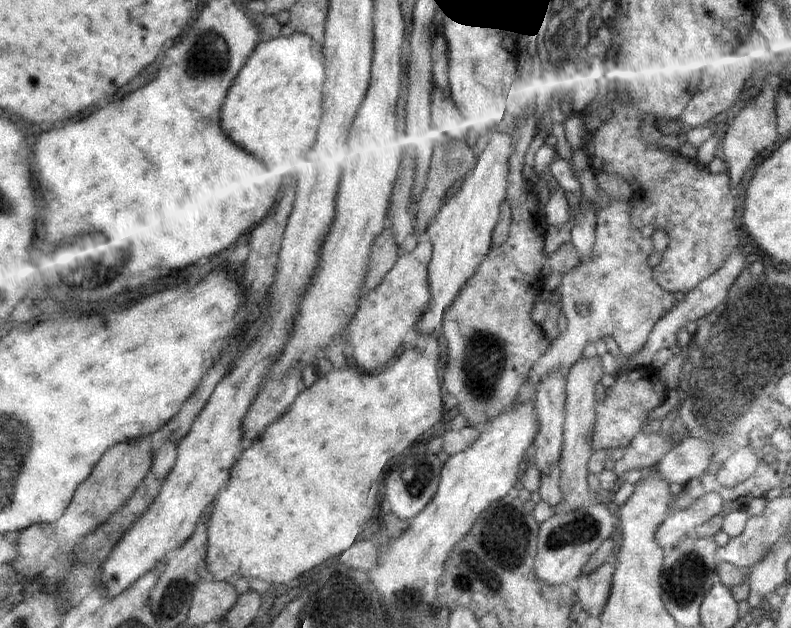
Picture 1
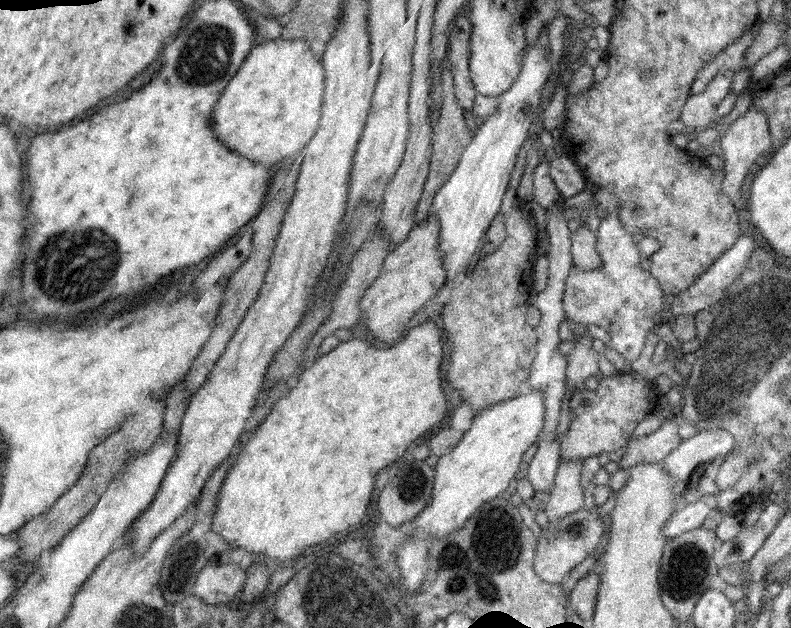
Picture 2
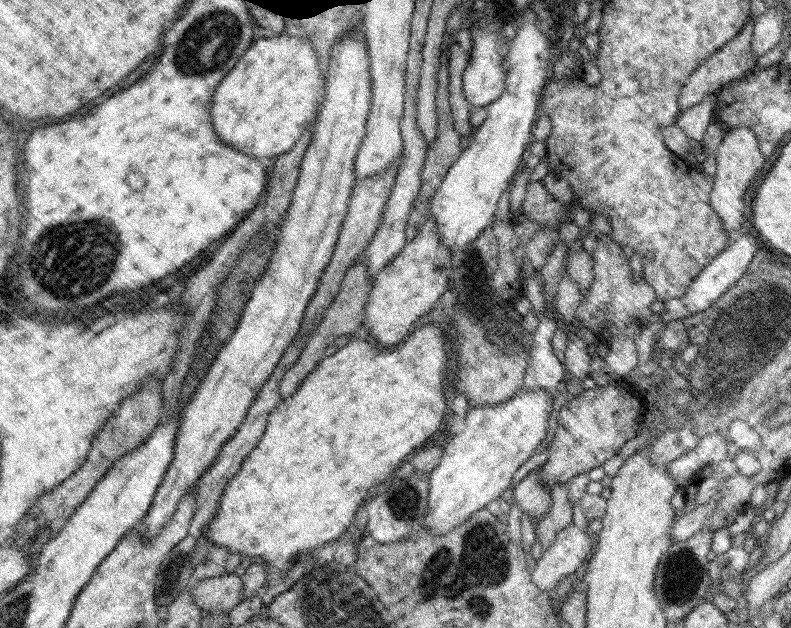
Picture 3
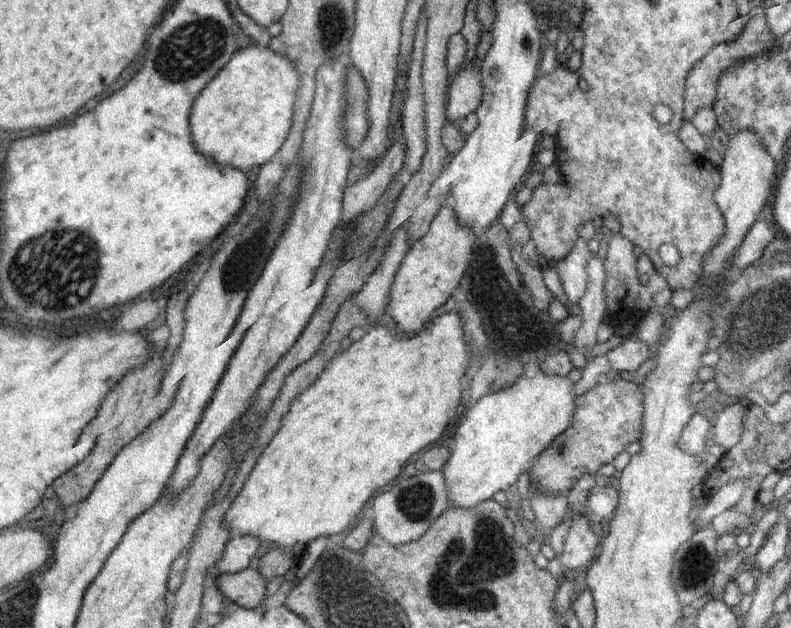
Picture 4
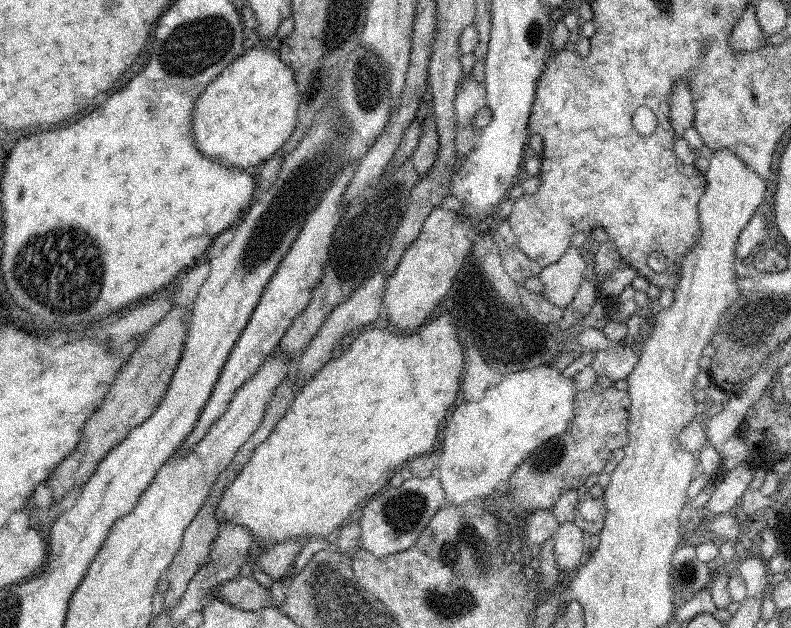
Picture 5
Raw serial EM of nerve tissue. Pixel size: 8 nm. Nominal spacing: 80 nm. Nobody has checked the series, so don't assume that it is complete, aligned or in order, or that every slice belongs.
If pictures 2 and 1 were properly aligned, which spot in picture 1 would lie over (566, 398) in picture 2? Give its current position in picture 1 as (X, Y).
(569, 397)

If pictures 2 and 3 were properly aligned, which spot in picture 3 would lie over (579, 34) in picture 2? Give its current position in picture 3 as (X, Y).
(572, 45)

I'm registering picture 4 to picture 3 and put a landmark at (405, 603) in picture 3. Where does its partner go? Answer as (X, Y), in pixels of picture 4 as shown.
(416, 597)

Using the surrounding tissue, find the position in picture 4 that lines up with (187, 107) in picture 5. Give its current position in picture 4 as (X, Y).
(176, 113)

